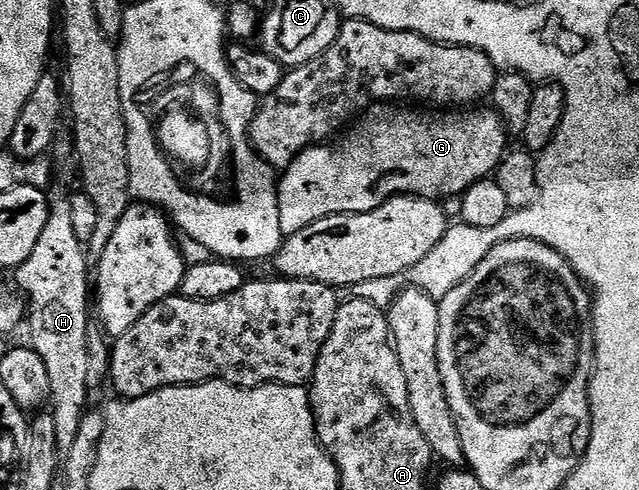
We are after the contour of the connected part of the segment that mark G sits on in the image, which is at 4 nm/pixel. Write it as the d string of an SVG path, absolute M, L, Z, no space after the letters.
M395 103L373 104L347 129L348 137L345 140L337 139L336 145L325 142L297 152L278 180L280 225L285 237L306 230L306 226L322 218L342 216L349 212L369 212L393 200L395 196L456 198L479 180L489 179L509 151L510 133L495 111L472 111L476 110L461 111L464 113L459 116L456 110L417 110Z

